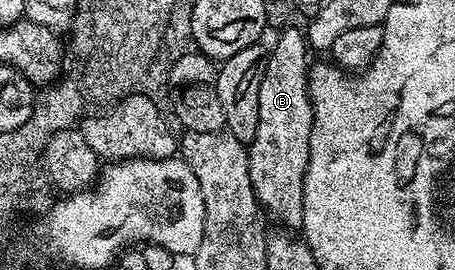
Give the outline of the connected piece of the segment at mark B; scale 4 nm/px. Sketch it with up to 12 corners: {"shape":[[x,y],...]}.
{"shape":[[269,49],[248,146],[258,207],[301,229],[312,138],[311,49]]}

